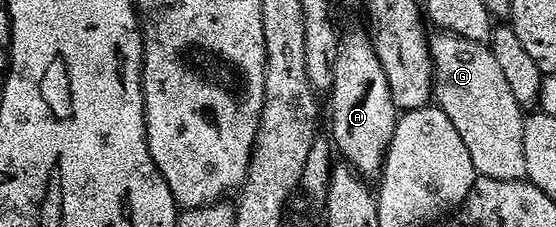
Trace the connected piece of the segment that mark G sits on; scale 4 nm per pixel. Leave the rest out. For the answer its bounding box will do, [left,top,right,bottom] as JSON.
[429,31,525,180]

